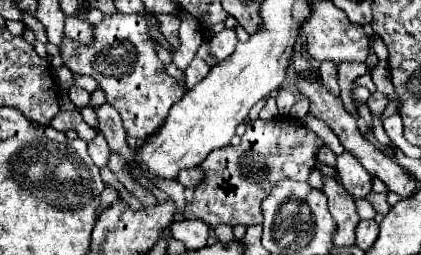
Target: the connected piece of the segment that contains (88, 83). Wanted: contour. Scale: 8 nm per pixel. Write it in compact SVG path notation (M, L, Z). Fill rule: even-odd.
M74 73L73 75L75 85L87 90L89 93L92 93L98 88L98 83L97 81L95 81L95 79L93 79L93 77L86 75L80 75L78 77L76 73Z

